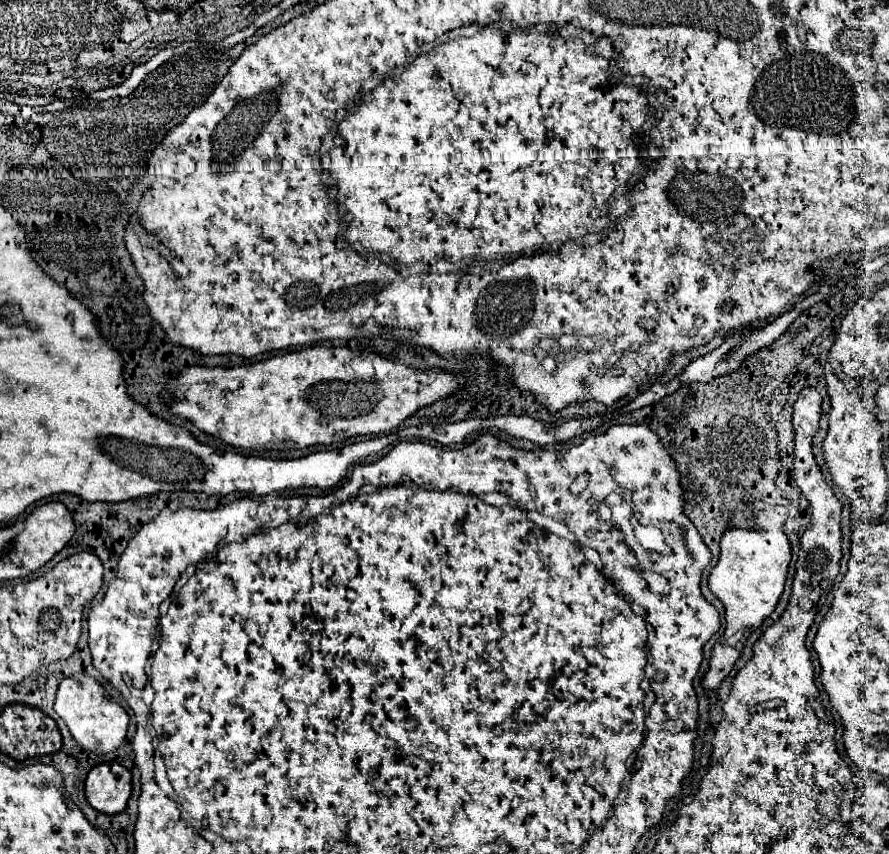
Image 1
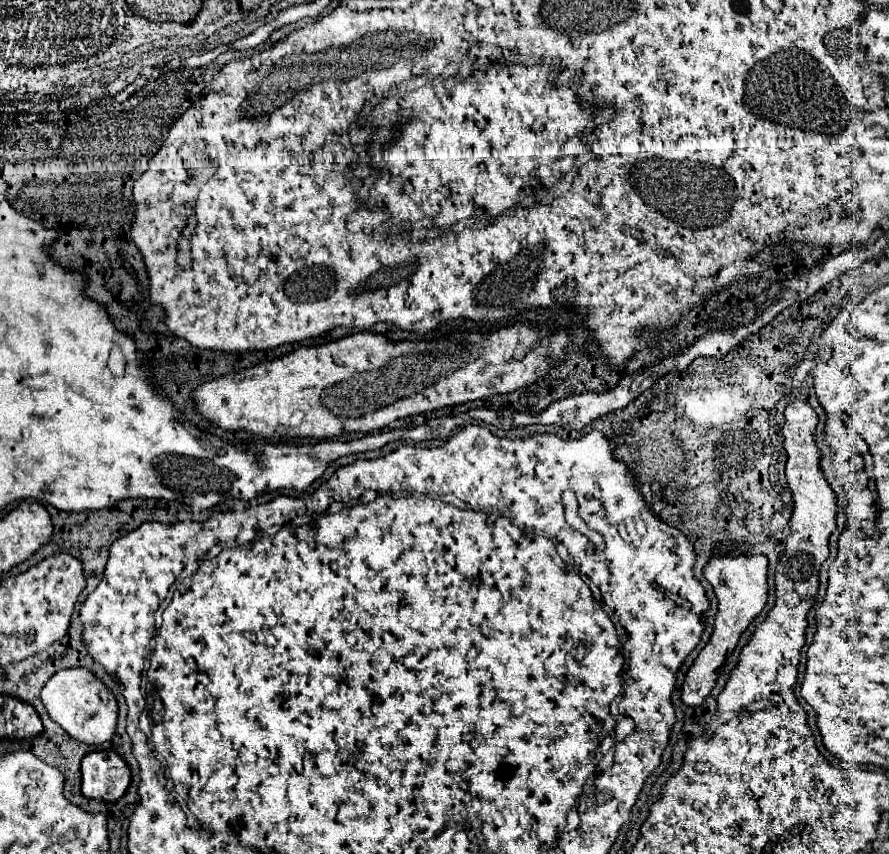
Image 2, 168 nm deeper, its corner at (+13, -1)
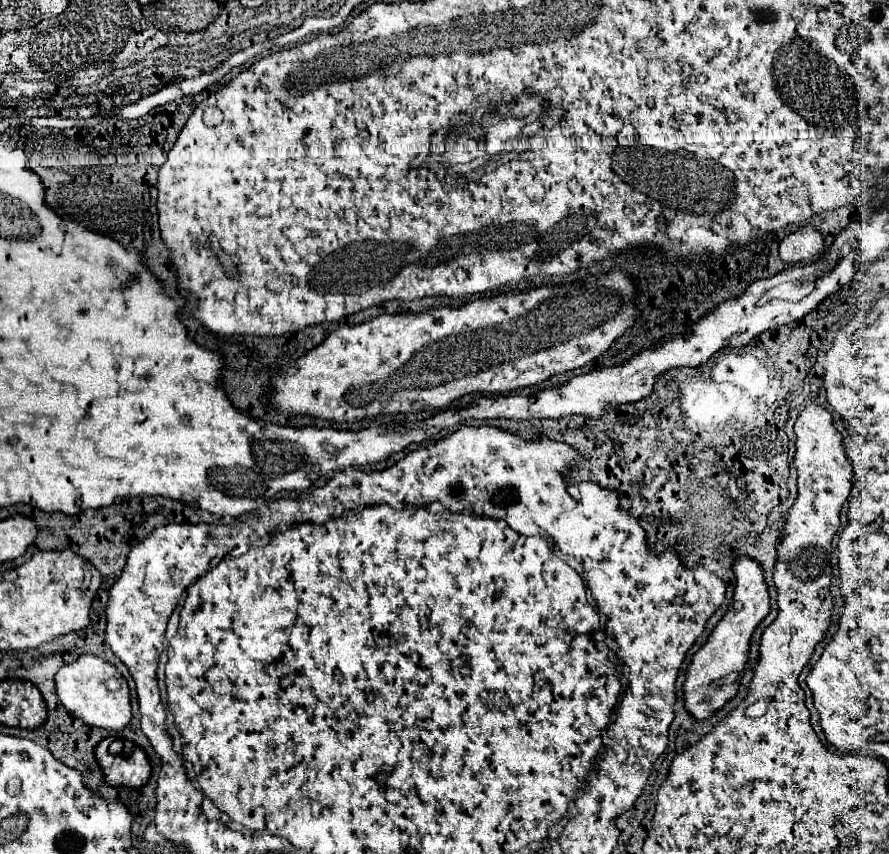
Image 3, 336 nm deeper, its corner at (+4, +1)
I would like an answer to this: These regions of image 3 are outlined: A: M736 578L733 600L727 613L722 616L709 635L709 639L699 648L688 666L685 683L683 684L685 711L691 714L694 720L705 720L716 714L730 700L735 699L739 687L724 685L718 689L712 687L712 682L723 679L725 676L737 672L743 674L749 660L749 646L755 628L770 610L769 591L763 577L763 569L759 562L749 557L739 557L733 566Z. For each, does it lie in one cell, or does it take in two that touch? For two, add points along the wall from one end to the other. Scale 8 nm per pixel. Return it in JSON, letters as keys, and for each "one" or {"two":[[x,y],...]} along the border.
{"A":"one"}

